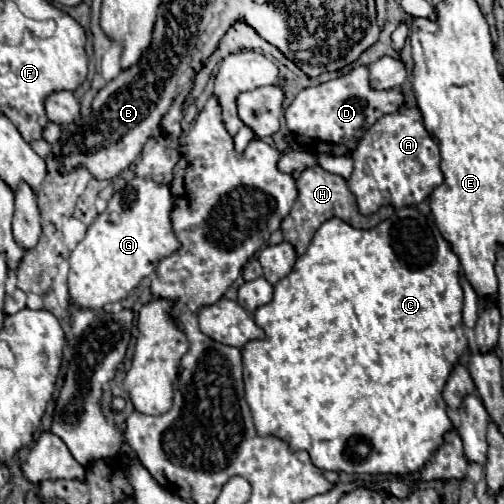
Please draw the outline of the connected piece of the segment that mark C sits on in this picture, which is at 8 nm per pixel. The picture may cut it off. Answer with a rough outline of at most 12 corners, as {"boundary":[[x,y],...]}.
{"boundary":[[406,206],[326,220],[242,348],[260,436],[412,474],[468,354]]}

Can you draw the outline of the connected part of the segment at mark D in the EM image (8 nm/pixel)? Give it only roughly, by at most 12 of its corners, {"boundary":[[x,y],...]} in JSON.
{"boundary":[[368,66],[302,90],[286,126],[310,154],[346,156],[400,88],[370,86]]}

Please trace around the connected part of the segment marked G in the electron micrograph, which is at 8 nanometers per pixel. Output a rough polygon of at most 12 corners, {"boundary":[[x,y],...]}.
{"boundary":[[134,176],[70,254],[74,306],[118,302],[180,248],[170,184]]}

